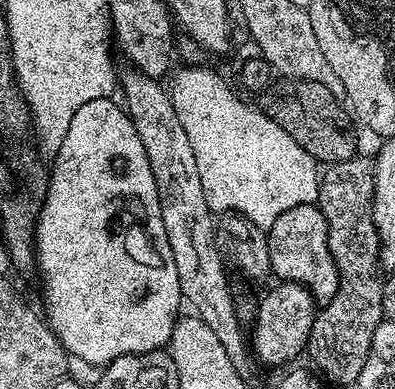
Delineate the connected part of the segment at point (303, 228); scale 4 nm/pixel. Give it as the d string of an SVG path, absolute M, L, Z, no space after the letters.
M317 203L292 206L292 210L284 210L284 214L280 214L280 218L276 218L276 222L272 222L266 241L268 242L270 271L275 277L278 275L279 281L291 280L302 284L310 291L315 305L318 306L324 306L328 302L332 302L332 298L336 298L338 271L336 270L336 262L328 250L328 222Z

